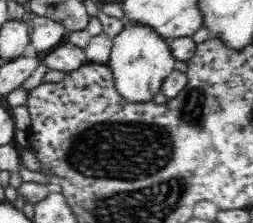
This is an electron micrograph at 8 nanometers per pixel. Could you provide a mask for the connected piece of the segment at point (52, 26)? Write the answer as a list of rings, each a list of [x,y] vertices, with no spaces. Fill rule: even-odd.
[[[38,16],[31,26],[29,42],[40,54],[45,54],[64,43],[67,35],[67,29],[60,23]]]

